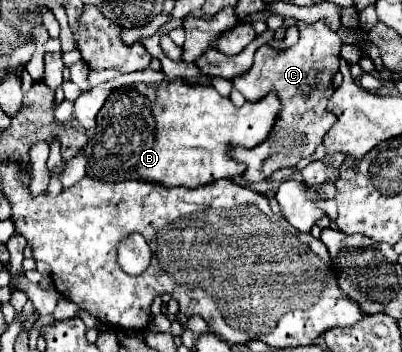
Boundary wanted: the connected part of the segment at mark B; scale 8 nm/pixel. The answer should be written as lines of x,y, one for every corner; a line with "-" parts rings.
171,80
171,82
161,82
159,86
153,86
153,84
137,84
137,88
133,90
127,90
123,92
123,86
121,88
115,88
111,92
111,96
107,98
107,102
103,104
103,110
99,110
99,118
97,118
97,126
95,126
95,134
89,138
87,146
83,148
83,154
87,158
87,176
95,178
95,180
101,180
101,182
123,182
123,180
145,180
145,182
153,182
153,184
159,184
159,186
183,186
183,188
199,188
199,186
207,186
207,184
213,184
215,180
221,180
221,178
233,178
233,176
241,176
243,174
243,166
241,162
235,162
231,156
229,156
229,150
233,146
245,146
245,148
251,148
259,142
263,142
263,138
269,134
277,114
281,110
281,104
279,104
279,98
275,98
275,94
269,94
267,98
259,100
259,102
245,102
241,108
235,108
233,102
229,98
223,98
215,88
209,88
209,86
187,86
183,84
181,80

